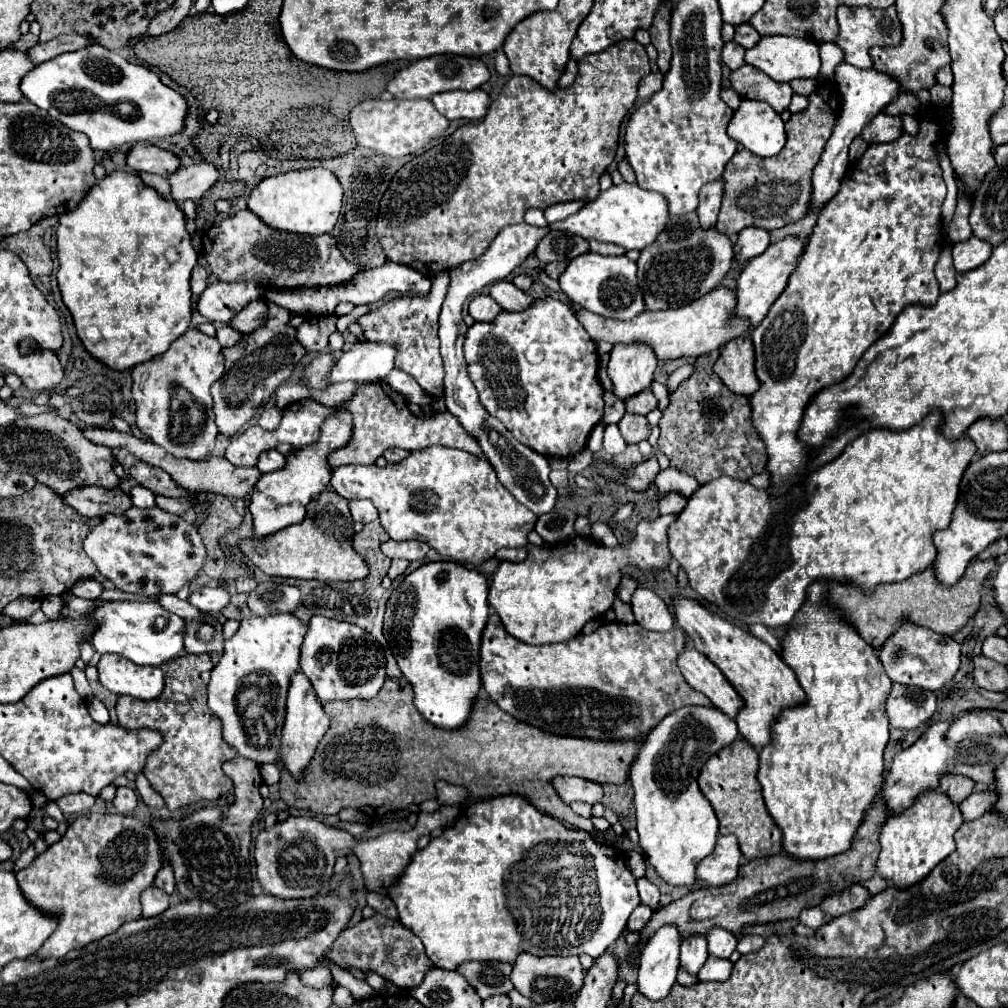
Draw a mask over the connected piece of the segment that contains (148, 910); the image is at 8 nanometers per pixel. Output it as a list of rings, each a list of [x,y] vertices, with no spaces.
[[[150,886],[142,892],[140,896],[142,902],[142,916],[144,918],[152,918],[162,914],[170,904],[168,904],[168,894],[164,890],[160,890],[158,886]]]

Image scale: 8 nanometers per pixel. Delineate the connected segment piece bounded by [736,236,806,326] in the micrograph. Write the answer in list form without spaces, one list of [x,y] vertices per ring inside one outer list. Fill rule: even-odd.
[[[786,236],[784,240],[770,244],[770,248],[762,256],[752,258],[738,278],[736,314],[750,318],[752,326],[758,326],[762,322],[762,318],[768,314],[770,306],[776,302],[776,298],[786,290],[788,280],[794,274],[796,264],[798,264],[800,256],[804,254],[804,250],[806,250],[806,242],[802,242],[798,236]]]

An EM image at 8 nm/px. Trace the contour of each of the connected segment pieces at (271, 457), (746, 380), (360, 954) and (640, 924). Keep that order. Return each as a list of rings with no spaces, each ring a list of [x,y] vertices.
[[[272,448],[272,450],[264,450],[264,452],[258,456],[256,468],[260,468],[260,472],[266,474],[266,472],[272,472],[272,470],[280,468],[280,464],[284,464],[284,456]]]
[[[748,336],[730,340],[714,362],[714,374],[736,394],[750,396],[758,388],[754,374],[754,346]]]
[[[374,914],[372,918],[360,920],[356,926],[344,930],[332,944],[328,957],[342,968],[352,966],[358,970],[374,970],[382,978],[394,982],[398,988],[410,990],[424,978],[424,972],[432,968],[432,962],[426,958],[424,946],[418,936],[408,932],[400,922]]]
[[[638,904],[636,910],[632,912],[630,920],[628,920],[628,928],[634,930],[634,932],[640,932],[640,930],[648,924],[648,920],[652,918],[652,914],[654,914],[654,910],[652,910],[650,906],[646,906],[646,904]]]

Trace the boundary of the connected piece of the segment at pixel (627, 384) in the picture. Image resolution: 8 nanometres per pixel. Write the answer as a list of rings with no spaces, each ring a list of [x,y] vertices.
[[[614,344],[608,364],[608,376],[614,382],[614,394],[624,400],[650,388],[656,366],[658,358],[650,344]]]

